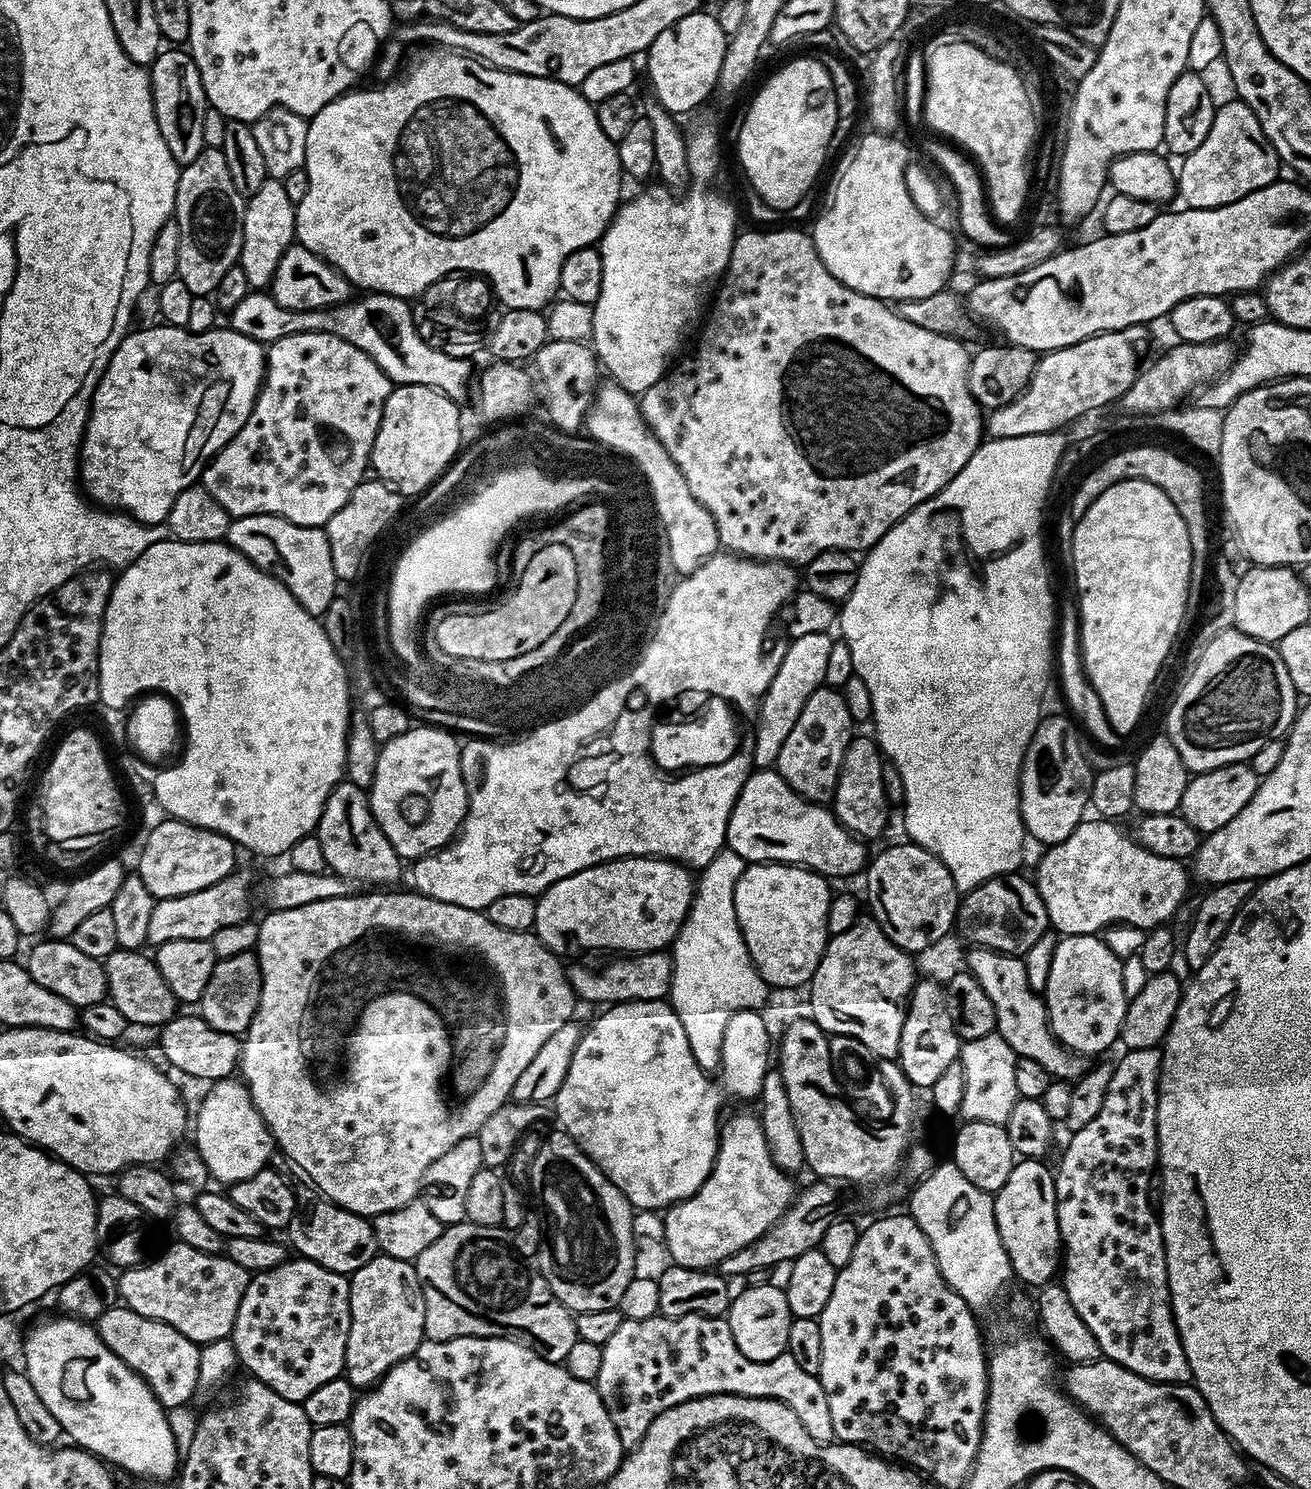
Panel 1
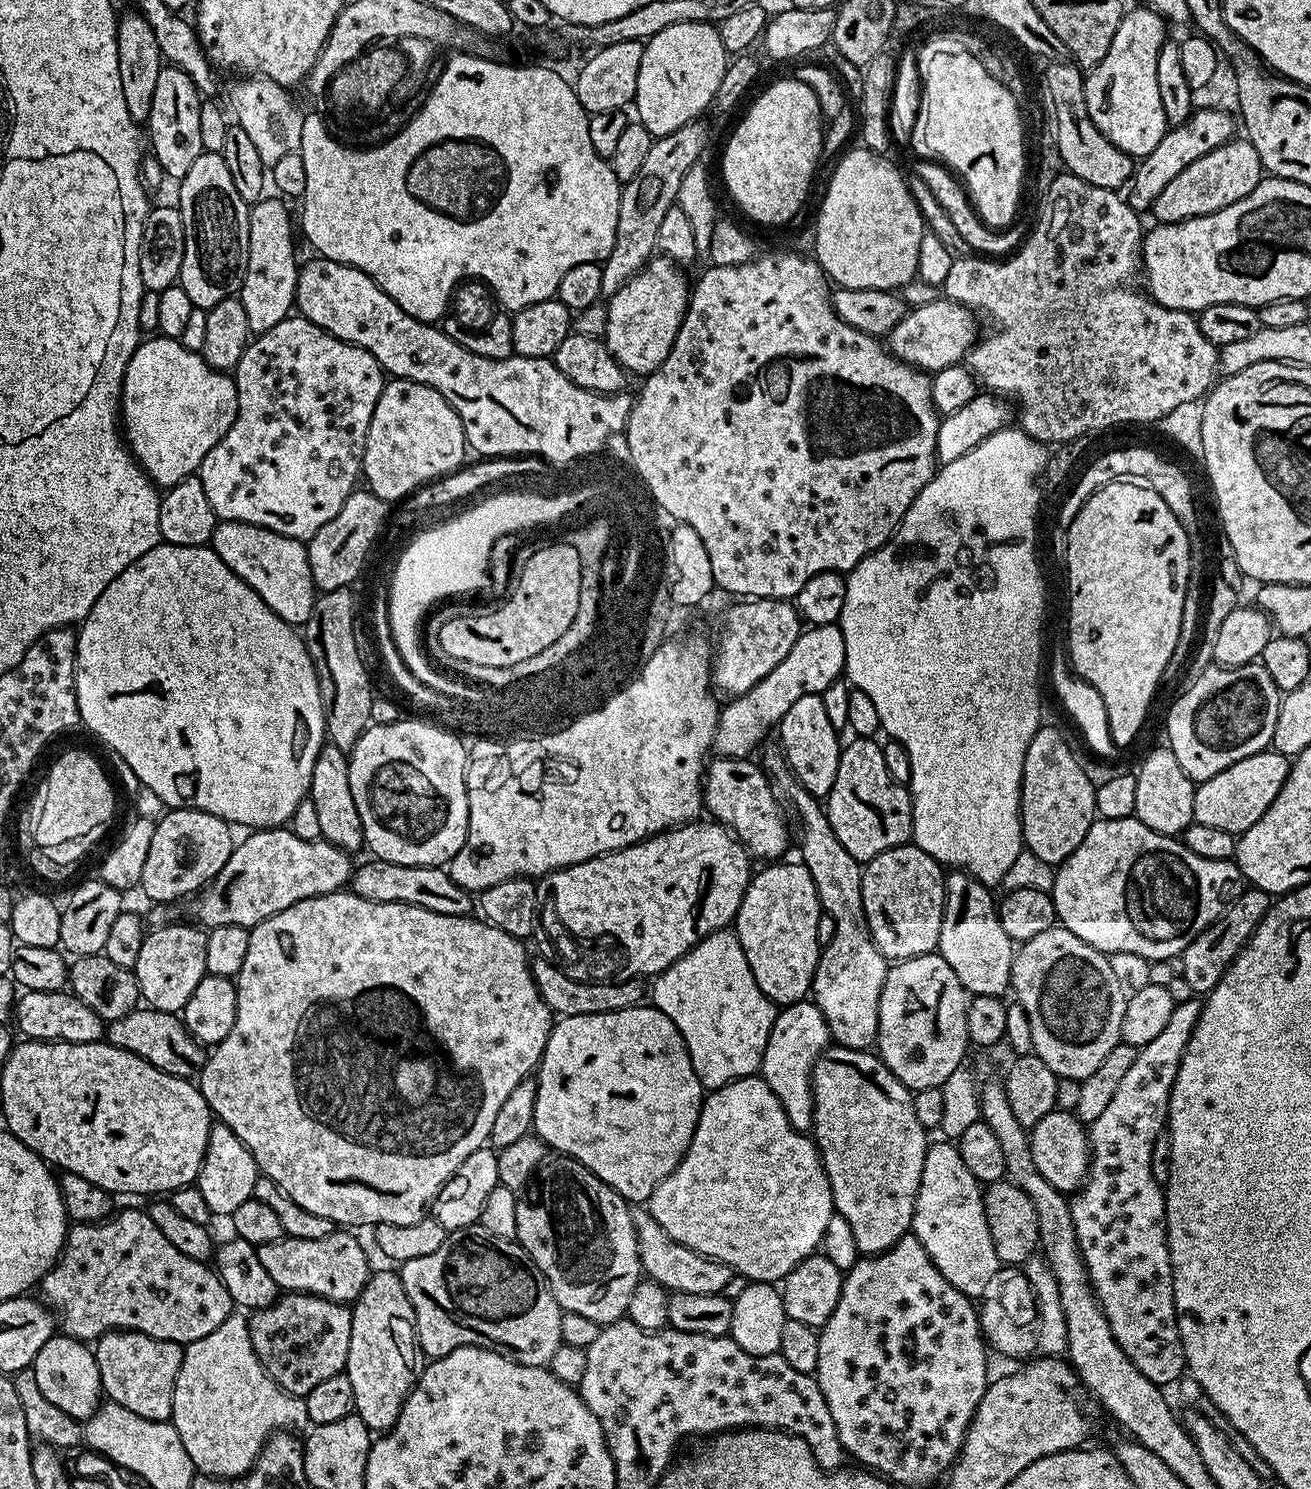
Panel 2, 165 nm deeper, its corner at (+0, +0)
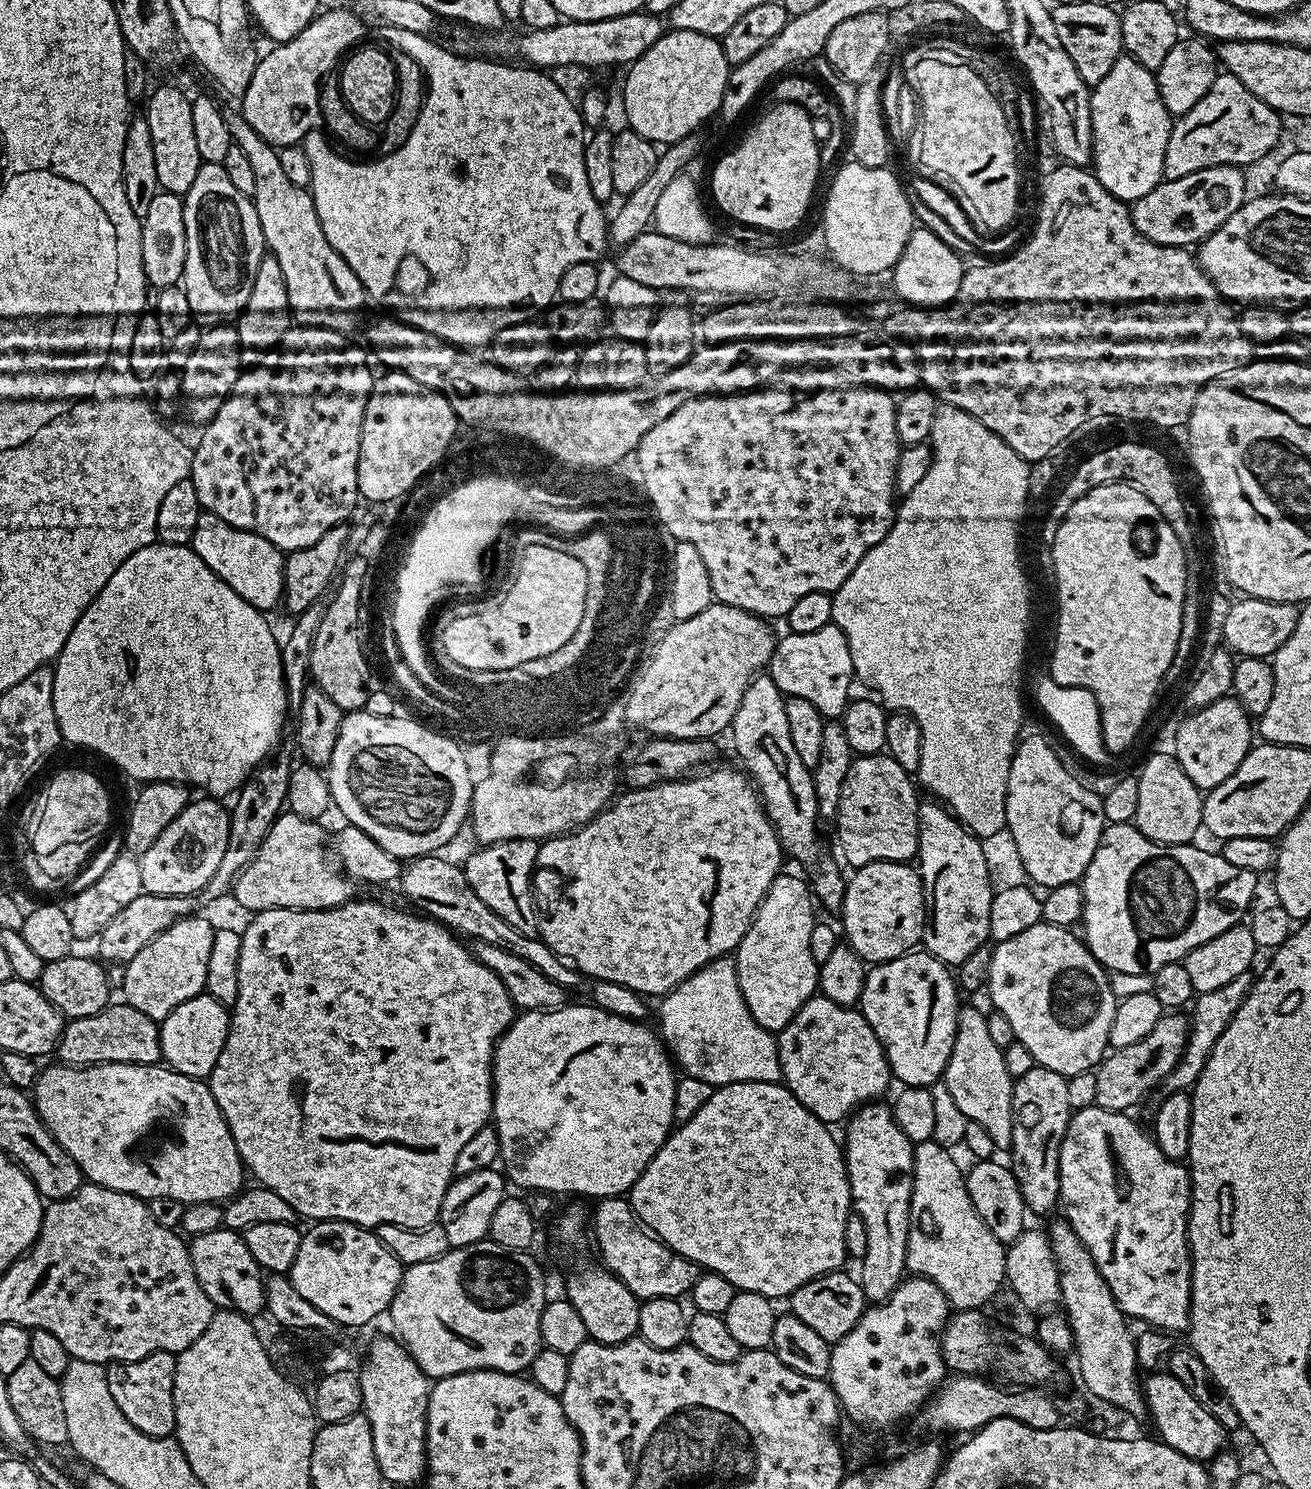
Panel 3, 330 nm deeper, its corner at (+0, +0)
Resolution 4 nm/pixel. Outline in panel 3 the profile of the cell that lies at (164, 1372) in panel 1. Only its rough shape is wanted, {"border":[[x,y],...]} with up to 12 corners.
{"border":[[177,1357],[107,1365],[110,1394],[147,1436],[176,1431]]}

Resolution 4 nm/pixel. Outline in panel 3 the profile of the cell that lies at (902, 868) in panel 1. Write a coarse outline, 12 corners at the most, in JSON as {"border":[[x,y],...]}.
{"border":[[908,862],[855,869],[838,916],[869,965],[924,939],[924,887]]}

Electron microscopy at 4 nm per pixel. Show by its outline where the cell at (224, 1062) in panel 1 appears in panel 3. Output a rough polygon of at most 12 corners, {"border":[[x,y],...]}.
{"border":[[127,1002],[69,1019],[59,1063],[159,1064],[160,1025]]}

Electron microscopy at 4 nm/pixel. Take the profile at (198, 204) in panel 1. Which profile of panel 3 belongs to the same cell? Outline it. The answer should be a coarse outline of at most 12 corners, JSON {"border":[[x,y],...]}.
{"border":[[201,163],[182,199],[182,287],[235,317],[266,255],[253,201]]}

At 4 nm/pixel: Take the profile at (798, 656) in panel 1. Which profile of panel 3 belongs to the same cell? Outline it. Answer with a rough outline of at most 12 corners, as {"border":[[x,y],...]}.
{"border":[[836,624],[781,635],[766,672],[785,697],[843,717],[854,681]]}

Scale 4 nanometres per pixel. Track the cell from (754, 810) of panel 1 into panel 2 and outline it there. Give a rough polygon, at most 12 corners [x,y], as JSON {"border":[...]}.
{"border":[[716,758],[704,808],[753,857],[776,862],[789,817],[752,758]]}

